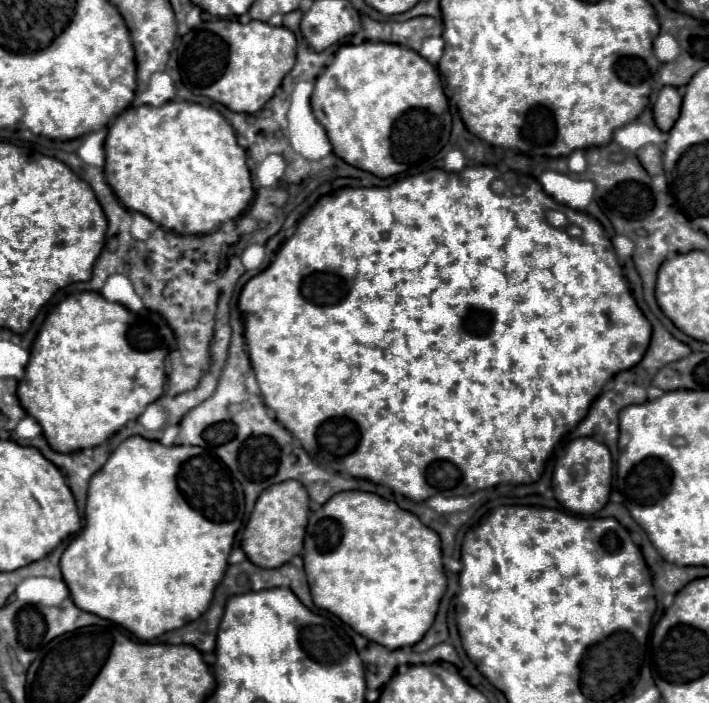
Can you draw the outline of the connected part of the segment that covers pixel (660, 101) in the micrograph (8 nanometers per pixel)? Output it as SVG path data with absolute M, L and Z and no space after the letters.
M664 87L658 93L656 105L654 105L654 121L662 131L670 131L676 123L682 107L682 95L676 87Z

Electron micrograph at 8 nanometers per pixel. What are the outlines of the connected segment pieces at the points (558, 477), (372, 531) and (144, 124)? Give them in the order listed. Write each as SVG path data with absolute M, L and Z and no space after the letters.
M580 437L572 441L566 453L558 459L552 487L554 487L556 499L564 509L578 515L592 515L608 503L610 481L612 481L612 457L608 447L592 437Z
M342 491L310 515L306 529L304 569L308 561L306 577L314 605L334 613L356 633L386 649L416 645L432 627L440 599L446 591L446 573L440 549L440 535L422 525L414 513L400 509L394 501L386 501L368 491Z
M168 101L162 107L130 107L110 125L104 149L106 181L122 205L178 235L210 235L218 231L224 221L236 219L254 195L246 151L238 145L232 125L218 111L198 103Z

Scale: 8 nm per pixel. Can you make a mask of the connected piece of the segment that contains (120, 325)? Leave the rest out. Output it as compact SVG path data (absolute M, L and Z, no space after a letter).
M84 291L64 299L46 319L32 345L24 377L18 381L18 399L40 425L48 445L60 453L82 451L104 443L112 433L160 399L164 391L164 361L170 345L156 343L158 335L126 335L136 315L120 303L110 303L96 291Z

